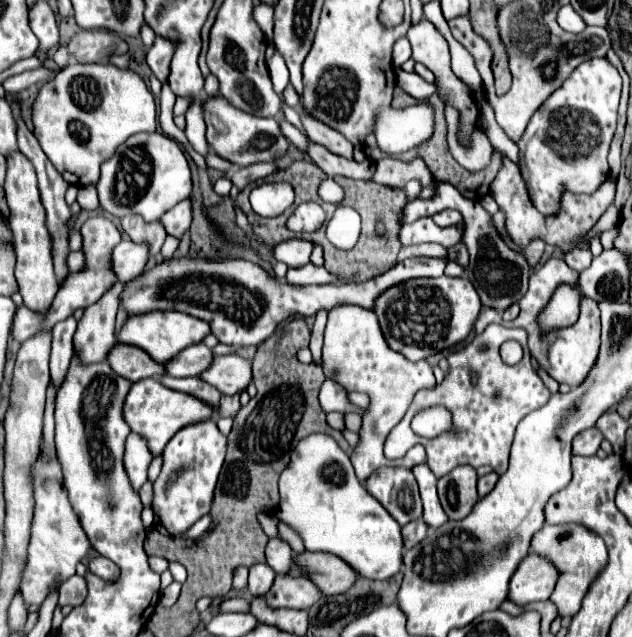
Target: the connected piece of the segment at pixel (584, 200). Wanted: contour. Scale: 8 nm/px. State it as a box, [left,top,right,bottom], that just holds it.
[490,158,616,252]

